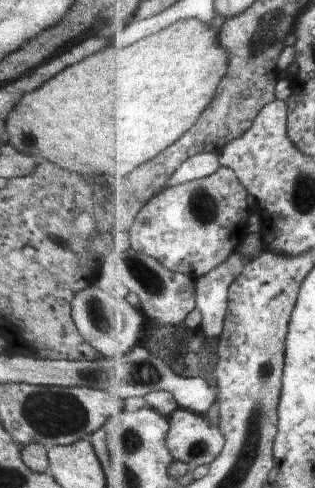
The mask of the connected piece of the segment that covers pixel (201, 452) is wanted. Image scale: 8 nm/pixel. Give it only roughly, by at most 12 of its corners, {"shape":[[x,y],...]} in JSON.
{"shape":[[180,408],[168,446],[194,470],[224,452],[225,432],[207,415]]}

